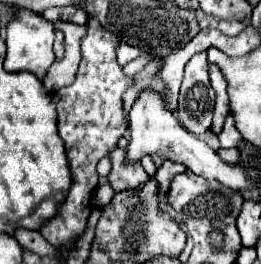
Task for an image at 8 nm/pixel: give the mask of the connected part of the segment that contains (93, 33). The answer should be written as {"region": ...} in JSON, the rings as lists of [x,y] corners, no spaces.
{"region":[[[88,19],[88,33],[82,39],[82,61],[76,73],[76,81],[70,87],[58,89],[52,101],[58,107],[58,131],[66,143],[66,155],[72,171],[72,187],[66,201],[60,205],[58,215],[42,227],[42,237],[52,245],[66,245],[72,237],[80,235],[92,211],[92,191],[98,185],[96,163],[100,157],[116,149],[118,139],[126,133],[128,121],[122,111],[122,93],[132,85],[132,79],[122,73],[118,65],[116,49],[120,39],[106,31],[98,19]]]}

